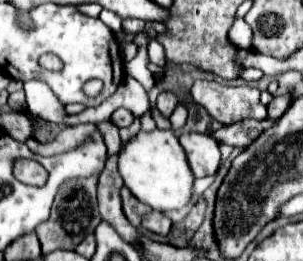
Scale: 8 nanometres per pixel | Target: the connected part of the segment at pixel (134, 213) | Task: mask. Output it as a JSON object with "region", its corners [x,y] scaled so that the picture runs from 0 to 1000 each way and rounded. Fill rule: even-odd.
{"region":[[[403,716],[403,793],[409,793],[409,824],[422,831],[422,847],[429,847],[442,870],[462,870],[462,831],[495,808],[495,793],[475,785],[475,778],[462,778],[462,770],[422,732],[422,716]]]}

